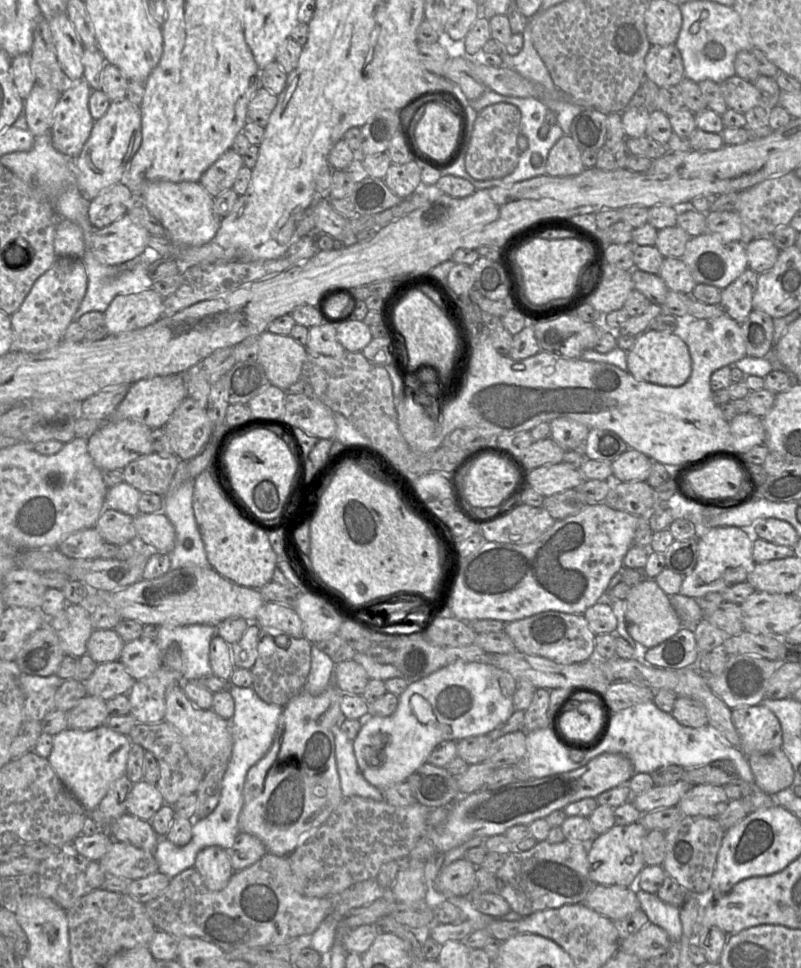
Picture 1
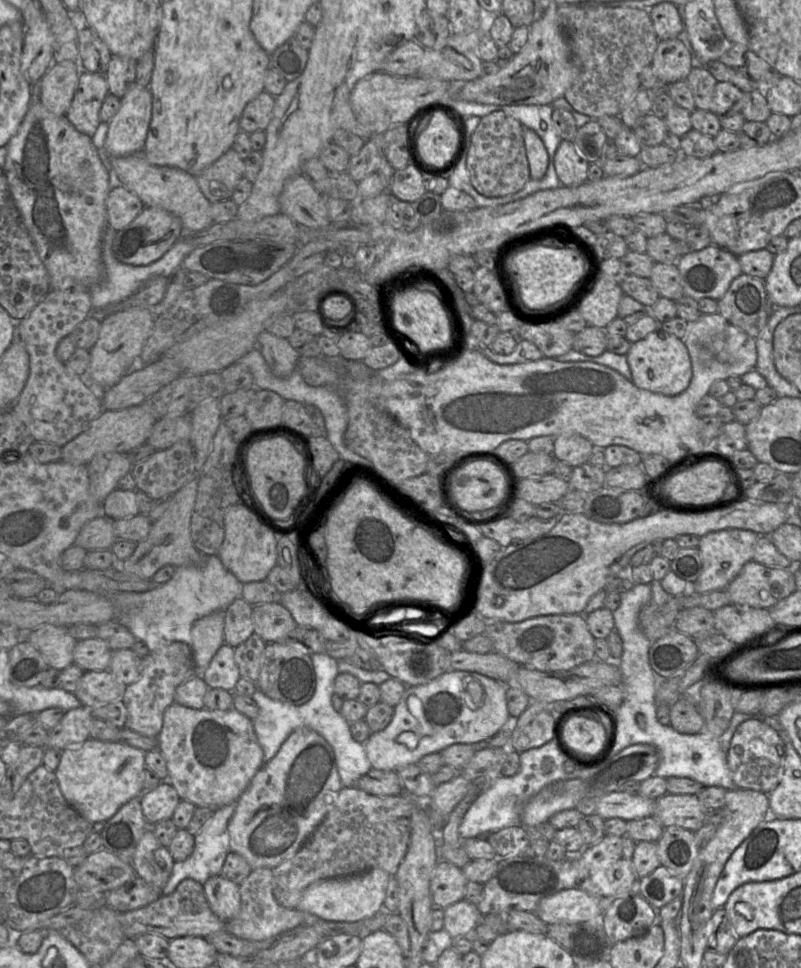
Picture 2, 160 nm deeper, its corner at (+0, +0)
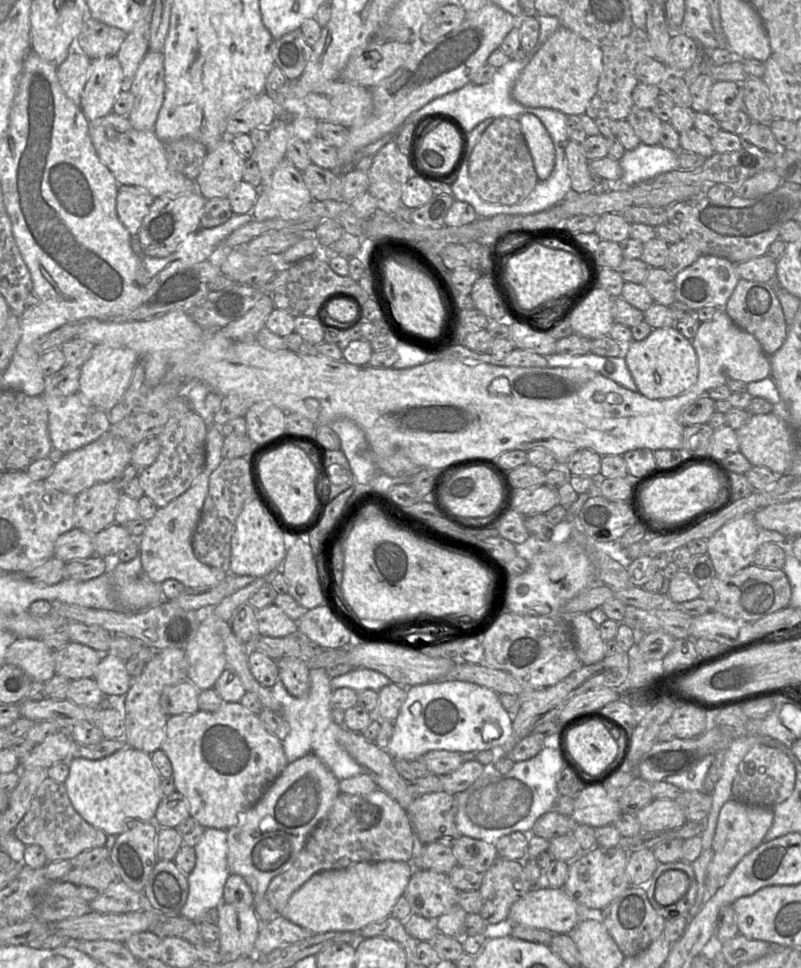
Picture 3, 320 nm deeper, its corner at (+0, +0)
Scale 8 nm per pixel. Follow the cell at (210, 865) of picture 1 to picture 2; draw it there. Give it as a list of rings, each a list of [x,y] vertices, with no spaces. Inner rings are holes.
[[[220,874],[210,877],[203,887],[210,908],[219,919],[226,922],[237,917],[241,908],[238,884]]]

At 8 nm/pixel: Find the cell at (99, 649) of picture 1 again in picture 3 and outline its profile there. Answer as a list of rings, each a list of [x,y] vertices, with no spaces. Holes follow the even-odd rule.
[[[70,642],[54,653],[55,674],[74,681],[93,678],[102,654],[85,645]]]

